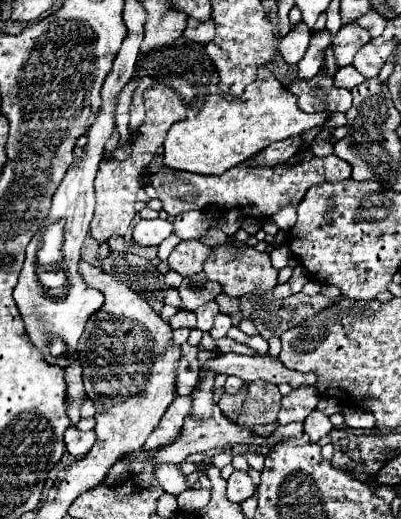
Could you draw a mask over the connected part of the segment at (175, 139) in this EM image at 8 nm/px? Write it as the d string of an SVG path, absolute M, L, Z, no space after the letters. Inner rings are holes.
M183 37L169 47L161 47L161 51L153 53L141 67L145 67L147 75L153 75L167 87L173 87L187 103L187 117L169 129L163 145L163 163L171 169L199 175L221 175L271 143L323 125L331 117L331 113L301 111L297 107L297 99L285 91L267 67L261 67L257 79L247 85L241 97L221 95L215 83L215 73L211 73L207 83L207 71L211 71L213 65L209 63L203 47Z

